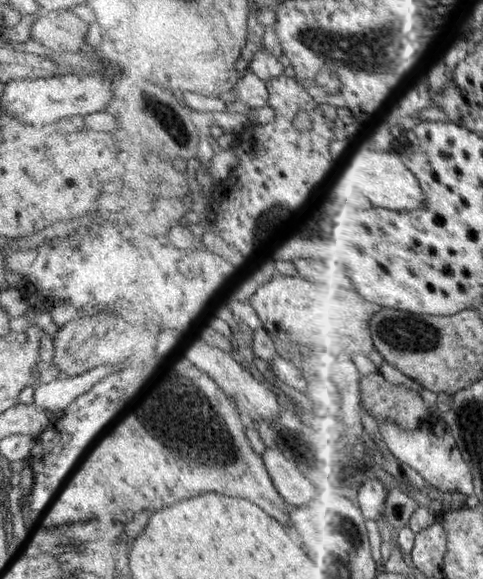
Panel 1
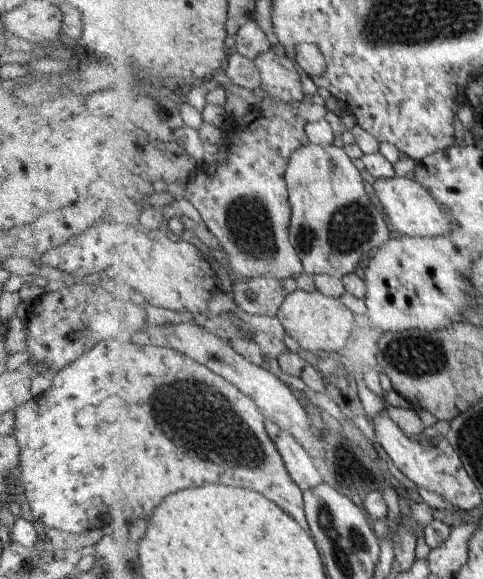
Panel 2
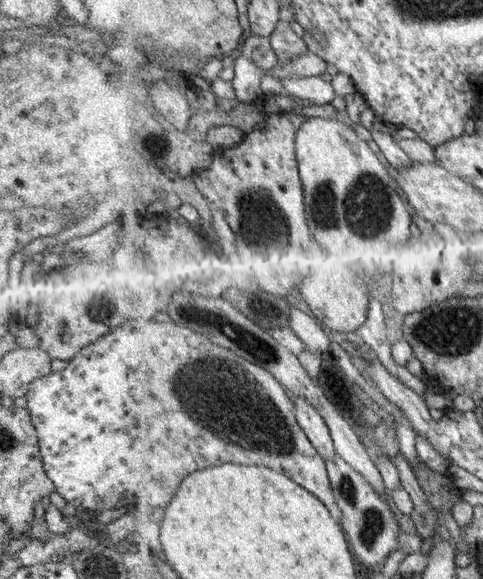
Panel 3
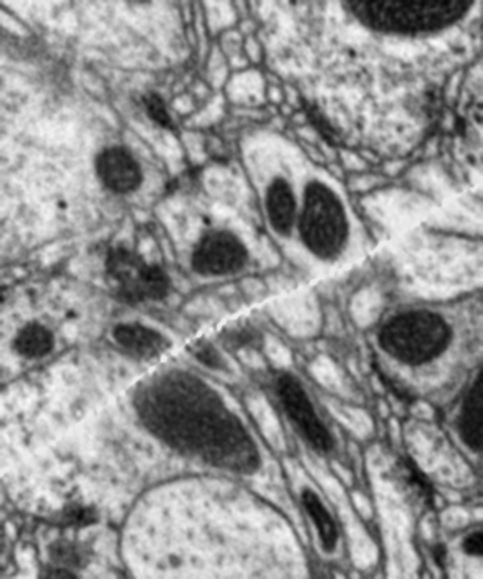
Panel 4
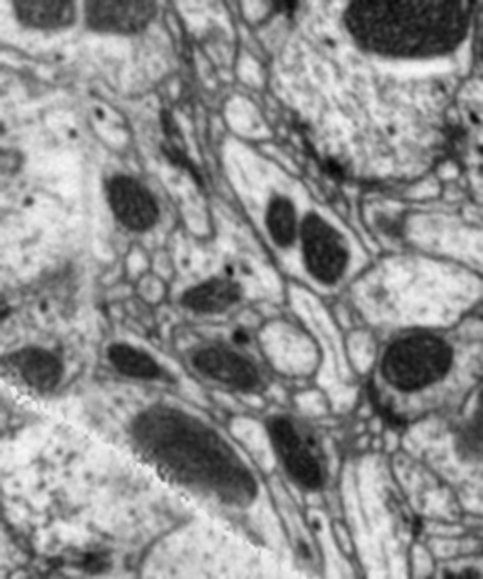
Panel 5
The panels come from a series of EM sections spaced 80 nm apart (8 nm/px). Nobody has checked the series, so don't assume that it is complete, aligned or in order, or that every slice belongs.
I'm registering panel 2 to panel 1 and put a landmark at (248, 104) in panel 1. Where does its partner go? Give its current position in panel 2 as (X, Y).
(232, 85)

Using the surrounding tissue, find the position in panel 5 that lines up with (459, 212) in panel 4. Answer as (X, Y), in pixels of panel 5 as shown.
(455, 241)

